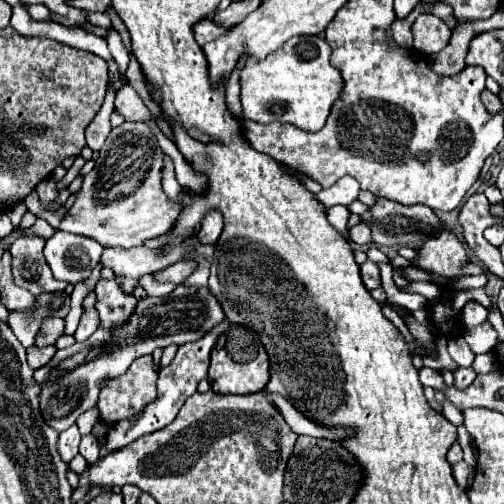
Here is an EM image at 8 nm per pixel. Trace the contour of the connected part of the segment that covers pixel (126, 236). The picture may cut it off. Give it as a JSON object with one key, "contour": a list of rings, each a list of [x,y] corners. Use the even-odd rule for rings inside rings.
{"contour":[[[122,123],[120,127],[112,129],[106,143],[100,149],[100,157],[96,159],[96,167],[84,177],[82,189],[78,199],[68,211],[68,217],[60,223],[62,231],[86,235],[96,239],[102,247],[136,247],[142,245],[144,239],[154,239],[164,235],[172,225],[174,219],[182,211],[182,195],[178,203],[170,203],[160,185],[160,171],[162,171],[164,153],[160,151],[154,135],[146,127],[146,123]]]}

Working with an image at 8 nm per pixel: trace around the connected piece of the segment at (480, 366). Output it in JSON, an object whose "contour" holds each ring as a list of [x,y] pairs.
{"contour":[[[484,353],[484,355],[476,355],[474,363],[472,363],[472,369],[476,373],[490,373],[496,369],[496,359],[490,355],[490,353]]]}

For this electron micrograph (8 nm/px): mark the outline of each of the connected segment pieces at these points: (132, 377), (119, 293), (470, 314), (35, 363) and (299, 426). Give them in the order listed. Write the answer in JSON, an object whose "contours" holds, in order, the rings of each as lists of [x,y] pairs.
{"contours":[[[[144,355],[140,359],[136,359],[130,369],[120,375],[118,379],[106,379],[100,383],[100,399],[98,399],[98,411],[100,411],[100,421],[114,425],[122,419],[132,419],[138,413],[144,411],[144,407],[148,403],[152,403],[158,397],[158,389],[156,389],[156,381],[158,381],[160,369],[154,367],[154,357],[152,355]]],[[[100,279],[94,293],[96,293],[96,305],[94,307],[100,315],[102,329],[122,327],[134,315],[138,299],[134,295],[124,293],[116,281]]],[[[476,301],[467,302],[461,311],[461,320],[466,329],[483,323],[487,317],[488,311]]],[[[50,345],[50,347],[42,347],[42,349],[38,349],[38,347],[30,347],[30,349],[26,349],[28,351],[28,365],[32,367],[32,369],[38,369],[38,367],[42,367],[42,365],[46,365],[52,357],[54,357],[54,353],[58,351],[54,345]]],[[[268,393],[268,395],[272,399],[272,403],[280,409],[280,413],[284,415],[284,419],[288,419],[288,425],[292,427],[292,431],[298,433],[298,435],[310,435],[310,437],[322,437],[322,439],[338,441],[338,439],[342,439],[342,435],[350,433],[350,431],[334,431],[330,427],[316,425],[310,419],[306,419],[300,411],[296,411],[290,403],[286,403],[286,399],[282,399],[280,395],[276,395],[276,393]]]]}

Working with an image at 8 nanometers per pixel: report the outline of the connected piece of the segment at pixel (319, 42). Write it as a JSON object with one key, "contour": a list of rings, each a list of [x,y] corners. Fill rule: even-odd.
{"contour":[[[318,35],[288,39],[266,59],[248,59],[242,69],[242,115],[256,123],[292,123],[304,131],[320,131],[326,125],[334,99],[342,95],[342,75],[330,65],[330,45]]]}

